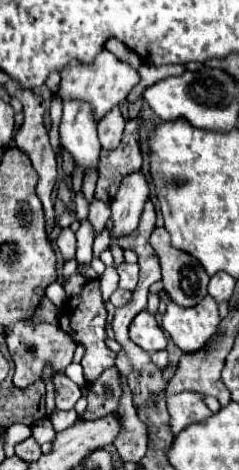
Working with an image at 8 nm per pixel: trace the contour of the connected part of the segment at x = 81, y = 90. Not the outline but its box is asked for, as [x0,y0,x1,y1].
[57,49,141,123]

